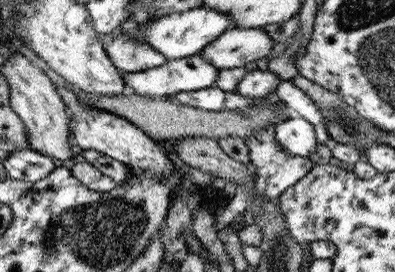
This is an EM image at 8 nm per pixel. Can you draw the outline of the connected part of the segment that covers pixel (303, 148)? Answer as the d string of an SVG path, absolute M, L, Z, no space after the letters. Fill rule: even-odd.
M288 118L275 124L275 139L287 153L295 157L308 158L316 152L314 129L302 118Z

